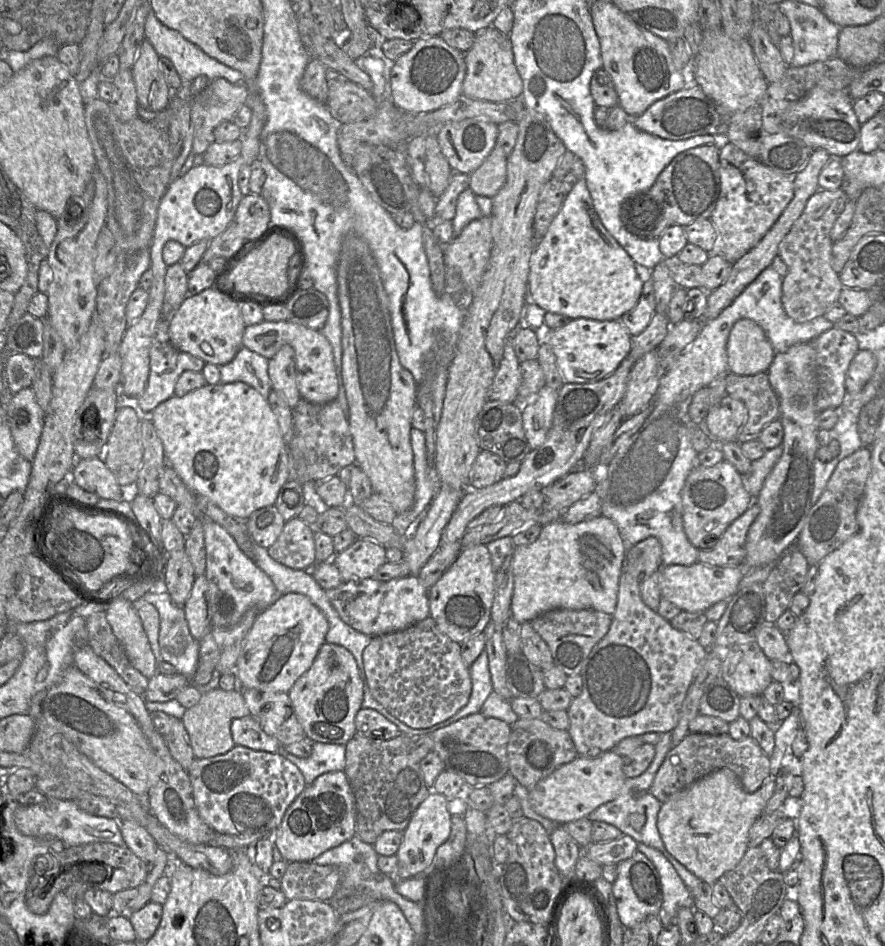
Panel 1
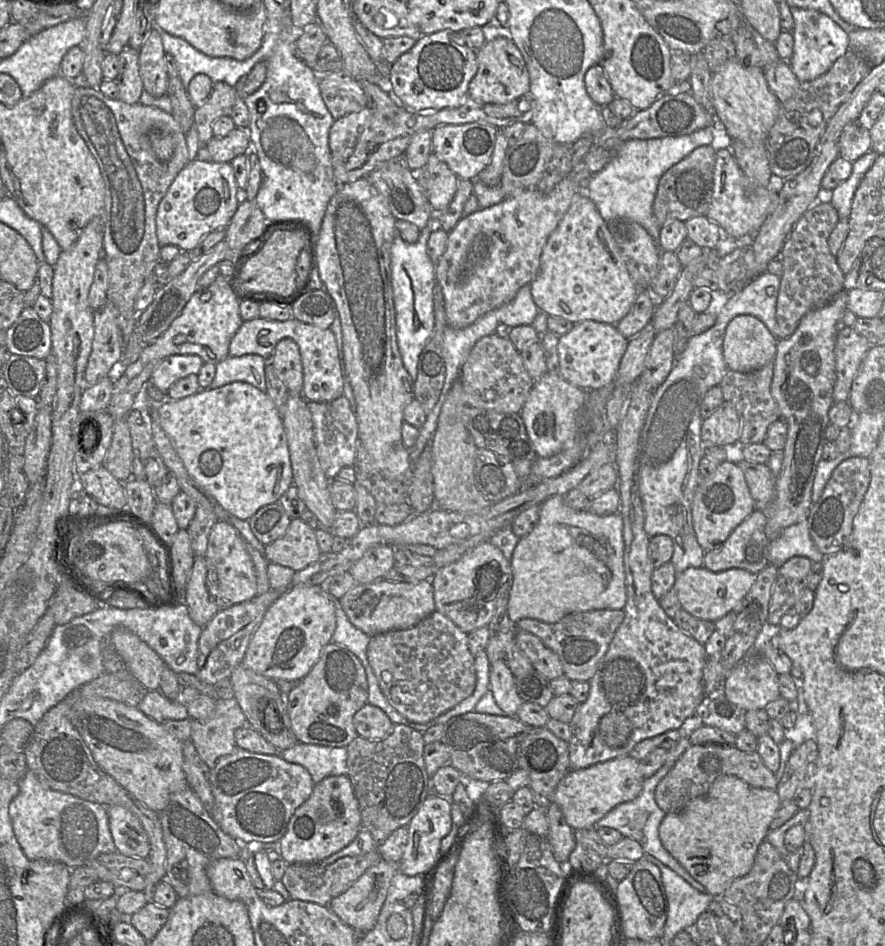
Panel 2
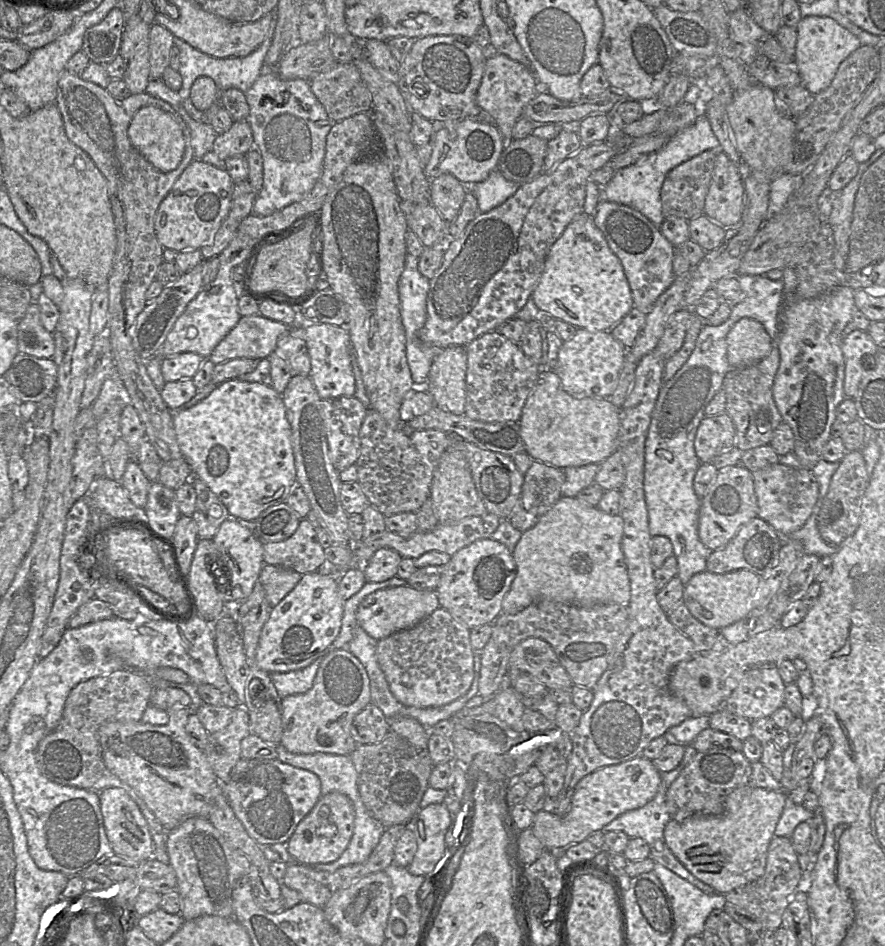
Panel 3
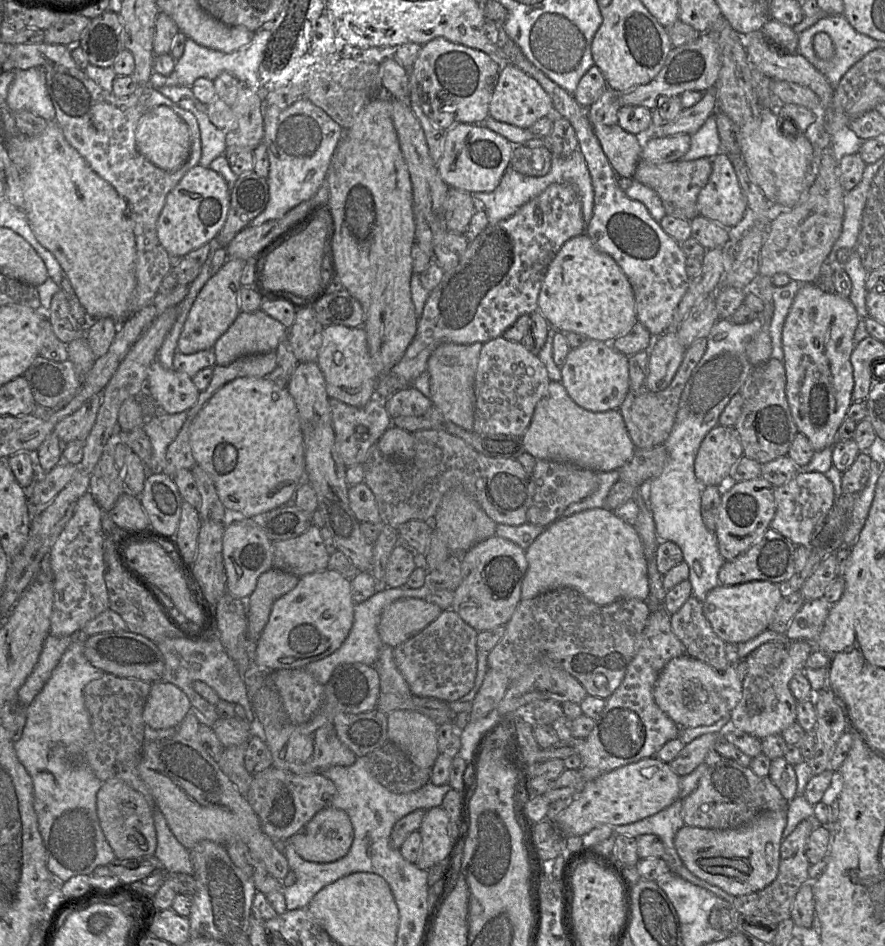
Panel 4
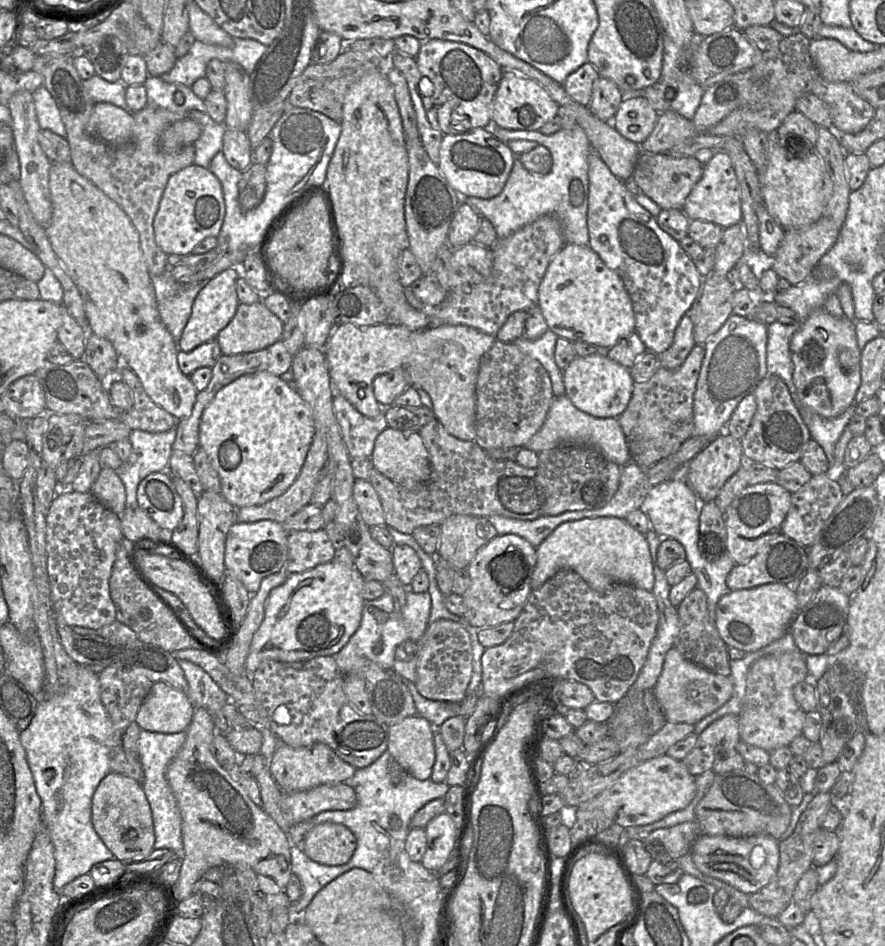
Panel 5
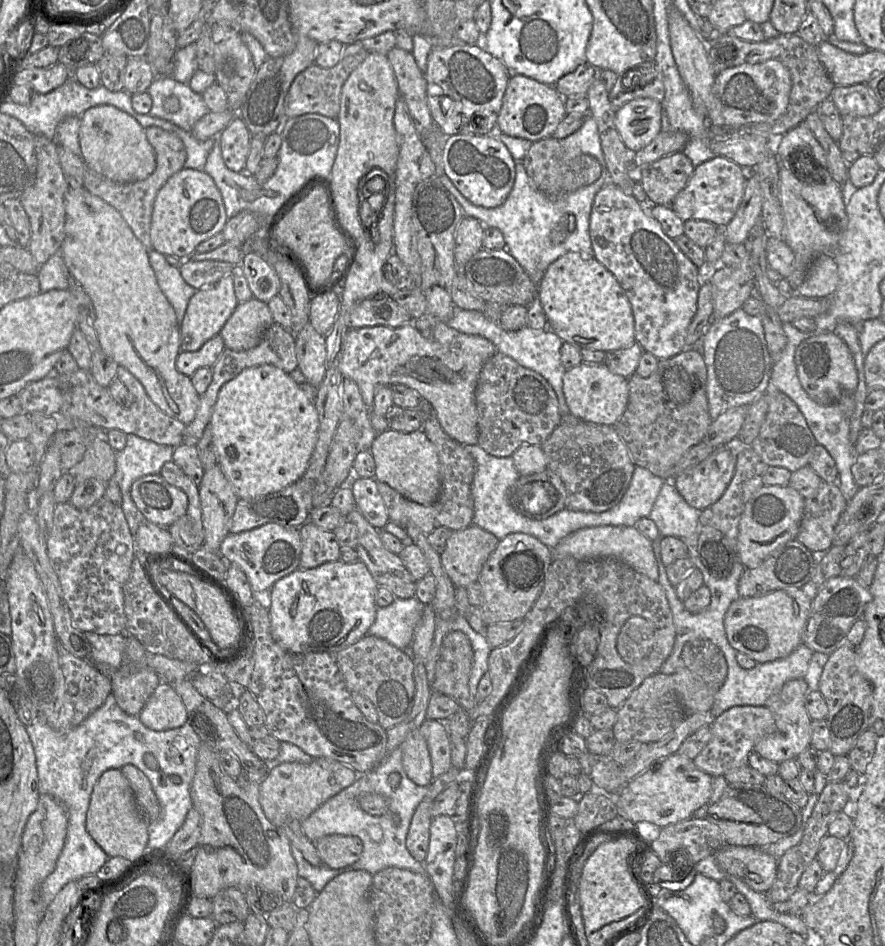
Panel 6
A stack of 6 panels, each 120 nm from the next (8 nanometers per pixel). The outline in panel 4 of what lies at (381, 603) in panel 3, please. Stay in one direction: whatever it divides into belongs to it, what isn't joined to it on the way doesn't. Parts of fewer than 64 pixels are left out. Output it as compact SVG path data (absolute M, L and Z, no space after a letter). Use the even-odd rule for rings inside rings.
M404 597L382 612L378 632L385 645L396 647L422 631L443 610L425 599Z

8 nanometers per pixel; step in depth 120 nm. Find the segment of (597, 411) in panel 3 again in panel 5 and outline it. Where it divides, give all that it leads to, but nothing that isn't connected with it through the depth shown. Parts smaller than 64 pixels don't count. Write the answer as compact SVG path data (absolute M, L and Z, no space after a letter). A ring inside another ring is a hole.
M568 396L554 397L545 422L539 431L524 446L536 453L562 444L591 446L599 450L608 460L624 466L631 461L629 447L617 418L597 418L574 406Z

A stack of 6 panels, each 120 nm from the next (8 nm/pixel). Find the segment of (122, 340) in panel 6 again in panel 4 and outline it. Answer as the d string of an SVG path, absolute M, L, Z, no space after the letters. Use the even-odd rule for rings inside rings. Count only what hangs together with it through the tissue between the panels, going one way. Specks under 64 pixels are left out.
M56 121L48 122L46 129L38 136L19 134L14 137L5 137L5 147L23 182L24 212L36 239L56 258L88 316L91 318L110 317L117 324L123 324L132 315L129 311L129 299L136 285L134 222L130 217L127 202L110 183L96 174L77 150L68 143ZM157 359L149 366L147 387L160 409L169 414L189 410L197 402L200 392L192 377L163 367Z

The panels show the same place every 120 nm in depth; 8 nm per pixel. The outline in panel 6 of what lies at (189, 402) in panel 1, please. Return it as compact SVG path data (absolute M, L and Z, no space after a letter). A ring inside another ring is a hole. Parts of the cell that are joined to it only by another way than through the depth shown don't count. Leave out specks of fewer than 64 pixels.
M265 364L244 369L234 379L228 381L221 387L216 403L213 407L210 422L207 426L212 432L213 442L217 453L217 464L220 466L226 479L231 484L235 494L239 499L251 499L280 491L293 484L303 476L317 442L319 418L314 401L308 398L300 386L291 378L291 376L274 365Z

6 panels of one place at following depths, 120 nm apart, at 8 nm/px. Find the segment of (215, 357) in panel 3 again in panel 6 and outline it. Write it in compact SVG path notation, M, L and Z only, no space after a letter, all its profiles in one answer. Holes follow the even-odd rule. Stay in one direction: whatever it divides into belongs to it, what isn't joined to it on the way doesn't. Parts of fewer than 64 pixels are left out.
M256 298L239 303L220 331L225 348L246 351L256 347L274 319L267 303Z

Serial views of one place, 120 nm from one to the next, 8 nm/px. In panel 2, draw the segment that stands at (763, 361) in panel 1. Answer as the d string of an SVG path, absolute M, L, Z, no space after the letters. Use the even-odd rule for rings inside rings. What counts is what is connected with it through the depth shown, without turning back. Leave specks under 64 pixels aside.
M737 315L726 327L724 361L730 370L752 372L774 360L777 341L756 317Z

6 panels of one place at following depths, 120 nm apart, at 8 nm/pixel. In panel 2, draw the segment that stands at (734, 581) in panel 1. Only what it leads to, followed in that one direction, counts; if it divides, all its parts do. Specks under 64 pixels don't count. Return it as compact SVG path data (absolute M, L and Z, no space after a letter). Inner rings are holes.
M705 566L689 567L681 573L676 573L673 588L682 609L697 618L715 622L741 603L755 580L756 574L743 568L713 572Z

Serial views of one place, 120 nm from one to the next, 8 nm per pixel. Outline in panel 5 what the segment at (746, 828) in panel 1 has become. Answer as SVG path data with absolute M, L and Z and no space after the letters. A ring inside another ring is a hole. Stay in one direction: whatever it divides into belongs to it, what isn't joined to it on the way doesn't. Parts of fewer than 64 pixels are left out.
M702 834L692 844L690 853L703 874L722 880L747 895L765 887L779 866L779 841L769 835L727 837Z

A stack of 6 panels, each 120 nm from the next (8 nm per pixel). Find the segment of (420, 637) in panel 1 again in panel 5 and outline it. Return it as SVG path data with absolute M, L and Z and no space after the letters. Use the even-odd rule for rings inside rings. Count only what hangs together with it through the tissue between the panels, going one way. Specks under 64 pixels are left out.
M439 619L430 623L417 642L418 692L430 700L460 703L466 697L466 689L473 672L473 652L468 631L458 622Z

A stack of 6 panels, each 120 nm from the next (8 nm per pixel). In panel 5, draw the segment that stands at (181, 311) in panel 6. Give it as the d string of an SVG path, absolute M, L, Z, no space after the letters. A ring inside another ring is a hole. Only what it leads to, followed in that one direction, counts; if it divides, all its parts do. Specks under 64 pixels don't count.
M169 268L158 276L152 276L161 320L177 345L191 315L194 300L208 282L203 280L198 284L184 285L173 278Z

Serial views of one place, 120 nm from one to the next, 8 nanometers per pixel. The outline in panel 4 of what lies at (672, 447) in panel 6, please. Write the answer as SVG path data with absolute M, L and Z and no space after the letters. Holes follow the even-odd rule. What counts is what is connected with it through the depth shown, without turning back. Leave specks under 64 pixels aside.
M700 338L685 351L682 363L671 383L664 390L652 392L646 387L638 390L629 390L619 407L629 436L636 448L649 449L662 445L669 437L673 428L679 407L682 391L694 368L706 351L707 338Z

